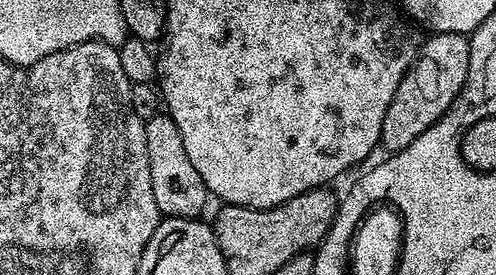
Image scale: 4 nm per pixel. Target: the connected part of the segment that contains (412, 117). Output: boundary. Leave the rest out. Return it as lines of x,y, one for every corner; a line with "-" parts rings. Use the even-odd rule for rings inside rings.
438,31
427,37
429,39
425,43
419,44
412,66
402,77
390,101
390,109
386,109
386,117
382,117
380,143
385,147
385,152
395,153
406,149
410,141
429,131
430,125
434,125
450,109
467,79
470,64
469,36

